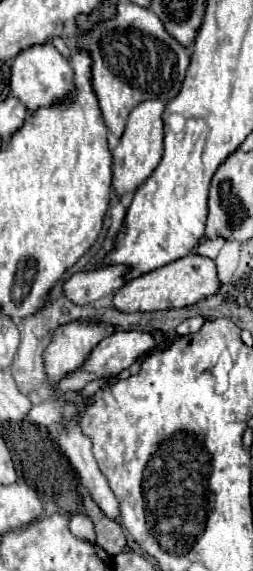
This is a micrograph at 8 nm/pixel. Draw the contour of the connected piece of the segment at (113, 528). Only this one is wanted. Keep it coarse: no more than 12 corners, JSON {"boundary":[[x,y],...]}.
{"boundary":[[84,497],[84,511],[94,521],[96,545],[110,555],[124,551],[122,525],[104,517],[102,509]]}

